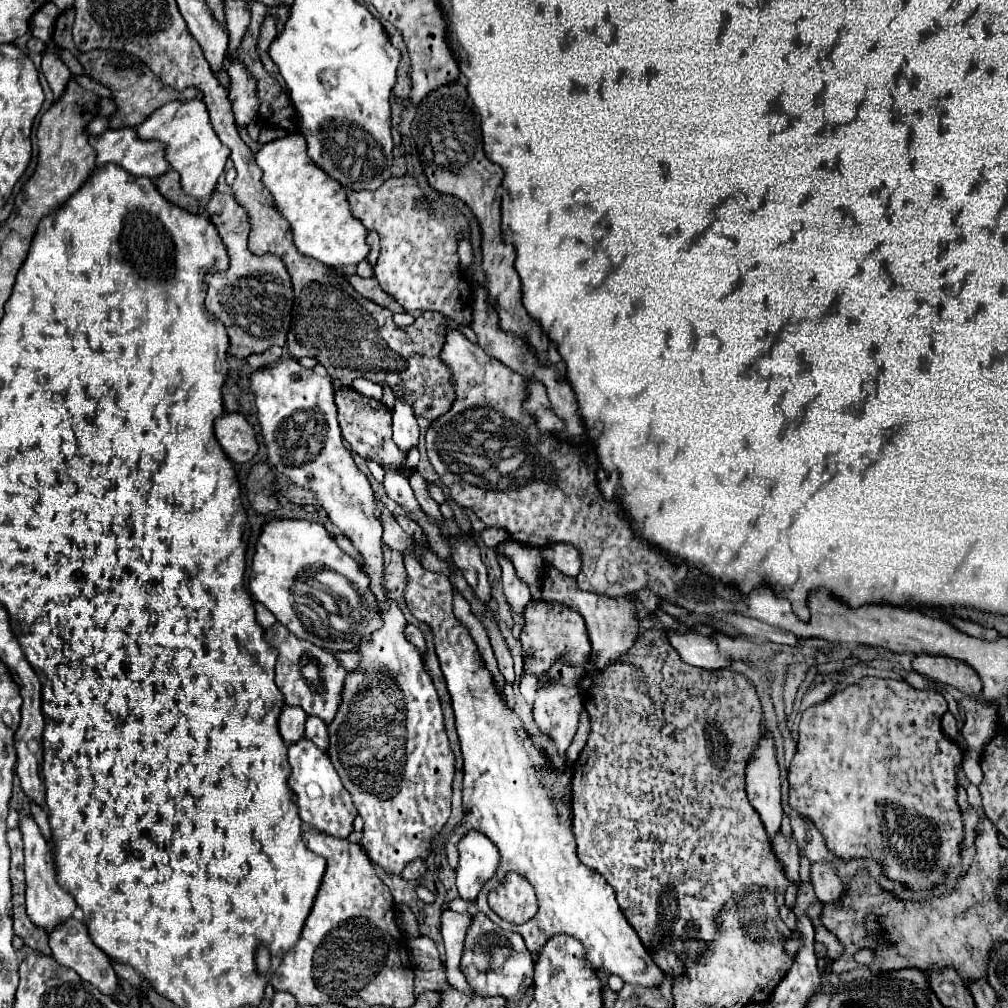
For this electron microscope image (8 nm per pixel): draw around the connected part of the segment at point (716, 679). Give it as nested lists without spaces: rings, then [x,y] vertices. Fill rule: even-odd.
[[[647,629],[635,639],[633,647],[627,651],[627,657],[619,657],[619,661],[605,667],[603,671],[587,671],[581,677],[577,689],[583,697],[585,711],[591,717],[591,733],[589,733],[587,745],[583,747],[579,759],[573,765],[573,833],[577,839],[577,855],[581,863],[585,863],[589,869],[603,875],[607,883],[613,885],[621,911],[625,913],[627,921],[637,931],[645,947],[663,945],[665,949],[677,955],[699,959],[707,949],[707,939],[711,941],[717,937],[719,907],[723,907],[725,901],[735,891],[745,891],[751,885],[763,885],[777,893],[777,891],[785,891],[789,885],[783,865],[775,857],[771,841],[767,841],[767,833],[763,833],[763,823],[759,821],[759,813],[751,809],[751,803],[747,801],[747,793],[745,793],[747,755],[757,743],[759,725],[763,721],[763,711],[761,711],[761,703],[755,693],[755,687],[747,677],[731,669],[705,671],[705,669],[683,663],[675,647],[669,643],[667,631]],[[607,683],[619,683],[619,687],[607,693]]]

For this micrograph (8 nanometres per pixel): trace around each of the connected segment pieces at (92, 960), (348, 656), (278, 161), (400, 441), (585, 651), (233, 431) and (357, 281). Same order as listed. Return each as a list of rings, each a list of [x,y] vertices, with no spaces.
[[[69,919],[67,923],[59,925],[51,935],[49,935],[49,947],[53,951],[53,957],[59,965],[73,969],[75,973],[79,973],[79,977],[83,977],[83,981],[95,985],[97,989],[101,989],[105,995],[113,995],[115,991],[119,991],[119,979],[111,967],[109,957],[91,941],[87,927],[77,921],[77,919]]]
[[[357,651],[339,652],[335,655],[339,659],[339,663],[347,669],[347,671],[355,671],[359,667],[359,653]]]
[[[293,133],[275,139],[263,145],[255,159],[263,169],[263,185],[271,191],[279,211],[285,213],[285,219],[291,223],[295,245],[303,255],[313,257],[331,269],[359,265],[369,255],[369,231],[351,215],[345,189],[309,159],[303,135]]]
[[[397,397],[391,413],[393,413],[393,441],[401,449],[409,451],[413,445],[417,445],[417,439],[419,439],[419,425],[417,425],[413,407],[405,403],[401,397]]]
[[[529,601],[525,607],[525,627],[521,631],[523,649],[533,649],[533,657],[525,661],[525,667],[537,675],[543,675],[559,655],[567,659],[571,665],[583,667],[591,653],[591,643],[587,637],[585,621],[575,609],[567,609],[565,605],[555,605],[553,601]]]
[[[225,413],[215,421],[215,437],[227,457],[239,465],[251,461],[257,455],[255,429],[241,413]]]
[[[353,275],[353,277],[347,277],[347,281],[353,285],[353,289],[363,295],[365,299],[369,301],[375,301],[377,305],[393,311],[393,313],[405,313],[405,309],[393,299],[389,297],[383,289],[379,289],[379,283],[375,281],[375,277],[369,277],[369,279],[361,279],[359,275]]]

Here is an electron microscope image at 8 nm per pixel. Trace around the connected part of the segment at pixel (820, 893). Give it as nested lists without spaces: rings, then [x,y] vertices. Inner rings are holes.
[[[811,863],[811,885],[821,903],[831,903],[843,895],[843,883],[829,863]]]

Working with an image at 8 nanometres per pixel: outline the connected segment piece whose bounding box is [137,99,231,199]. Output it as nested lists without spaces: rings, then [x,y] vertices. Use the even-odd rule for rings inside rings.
[[[201,99],[173,101],[159,107],[137,127],[137,133],[143,139],[157,139],[167,145],[167,161],[175,171],[179,171],[181,187],[187,195],[195,199],[211,197],[231,151],[219,141],[217,133],[213,131],[207,107],[203,105]]]

